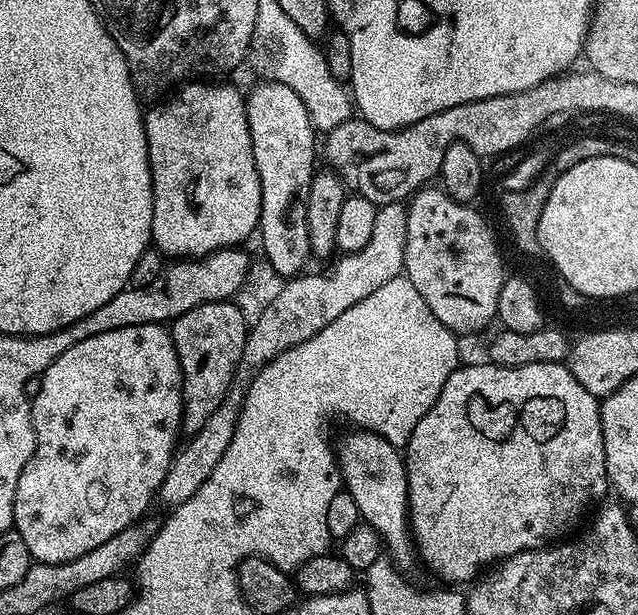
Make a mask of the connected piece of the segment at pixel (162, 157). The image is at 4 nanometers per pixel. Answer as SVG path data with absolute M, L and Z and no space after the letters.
M192 81L178 88L170 97L148 107L151 108L146 108L143 116L143 132L151 166L151 242L154 250L168 260L178 261L198 259L226 247L243 245L250 235L256 234L263 192L261 177L257 177L257 161L253 161L253 141L249 137L244 92L230 87L227 81Z

